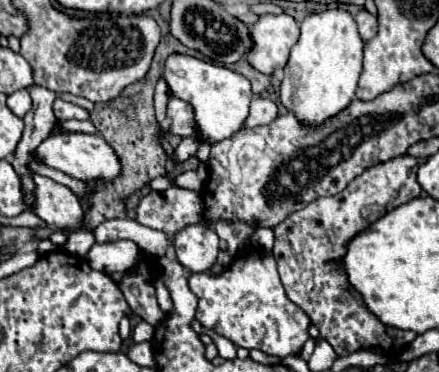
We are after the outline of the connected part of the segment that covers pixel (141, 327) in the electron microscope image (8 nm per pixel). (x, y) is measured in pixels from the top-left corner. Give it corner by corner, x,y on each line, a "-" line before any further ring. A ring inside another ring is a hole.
140,322
132,332
132,340
138,342
138,344
152,340
152,336
154,336
154,328
148,322

